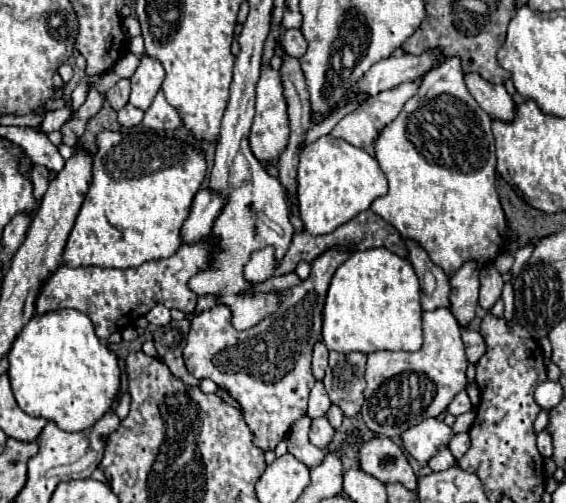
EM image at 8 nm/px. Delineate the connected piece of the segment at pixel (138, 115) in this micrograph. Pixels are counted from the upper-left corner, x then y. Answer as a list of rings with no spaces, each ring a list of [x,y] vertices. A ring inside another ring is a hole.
[[[127,104],[123,106],[119,112],[117,112],[118,122],[125,128],[131,128],[131,126],[137,126],[141,120],[143,120],[143,110]]]

